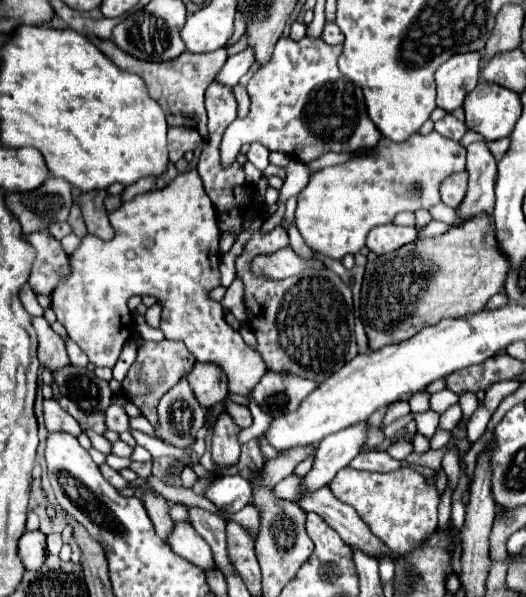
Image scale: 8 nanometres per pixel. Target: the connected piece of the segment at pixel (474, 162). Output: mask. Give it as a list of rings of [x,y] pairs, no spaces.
[[[475,142],[467,146],[467,172],[469,172],[469,188],[463,198],[463,204],[459,204],[457,214],[463,222],[479,216],[489,214],[495,202],[495,176],[497,176],[497,164],[491,152],[487,150],[485,142]]]

